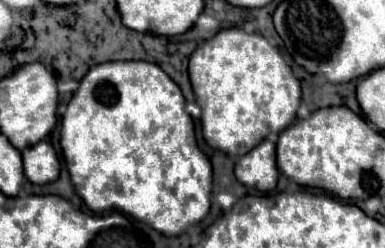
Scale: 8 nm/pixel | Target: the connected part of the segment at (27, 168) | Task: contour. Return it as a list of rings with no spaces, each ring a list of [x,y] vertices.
[[[41,141],[33,147],[21,151],[25,177],[35,185],[53,183],[59,177],[59,159],[51,143]]]

